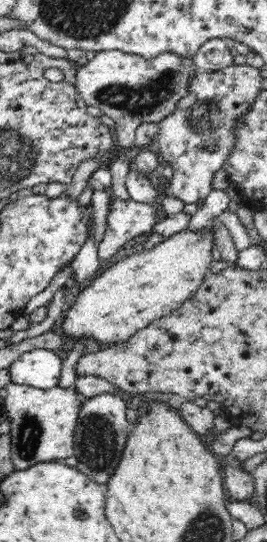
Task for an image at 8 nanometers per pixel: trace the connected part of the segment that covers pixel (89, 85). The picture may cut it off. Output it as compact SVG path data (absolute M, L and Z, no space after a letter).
M118 50L96 52L93 59L80 66L72 77L77 93L88 106L100 108L102 114L112 118L120 151L132 147L140 125L160 124L162 119L176 111L177 104L189 95L189 81L198 70L192 58L168 51L153 58Z

